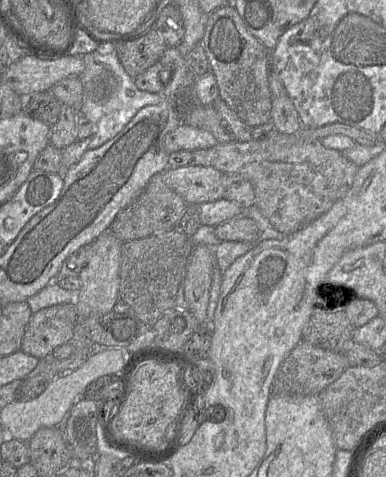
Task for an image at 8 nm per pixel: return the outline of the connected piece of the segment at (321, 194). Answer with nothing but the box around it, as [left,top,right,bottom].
[192,130,359,235]

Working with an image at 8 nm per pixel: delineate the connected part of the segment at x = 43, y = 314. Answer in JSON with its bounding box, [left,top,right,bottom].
[21,304,77,359]

